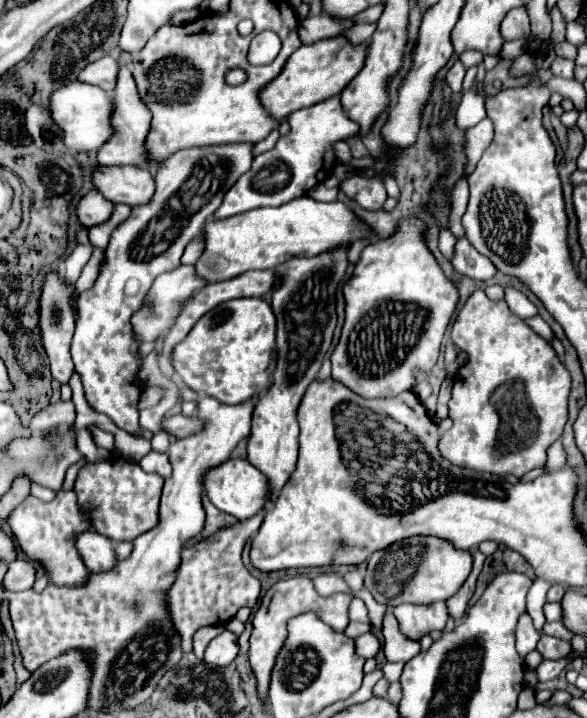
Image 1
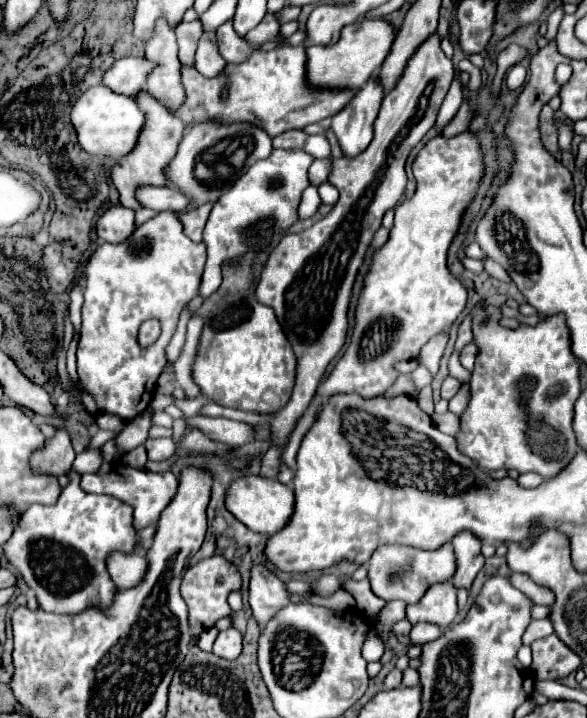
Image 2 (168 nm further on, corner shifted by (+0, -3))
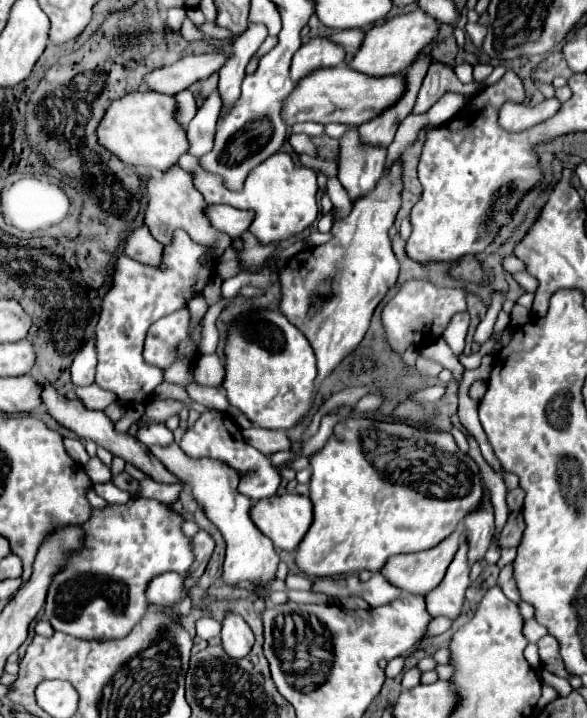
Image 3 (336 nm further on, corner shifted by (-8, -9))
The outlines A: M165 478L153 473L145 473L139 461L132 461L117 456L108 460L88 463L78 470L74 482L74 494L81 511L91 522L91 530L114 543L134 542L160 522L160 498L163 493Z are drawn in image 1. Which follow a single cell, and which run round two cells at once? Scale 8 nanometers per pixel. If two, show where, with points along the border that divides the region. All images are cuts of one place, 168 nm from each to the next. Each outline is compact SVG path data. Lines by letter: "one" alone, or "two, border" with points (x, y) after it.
A: one

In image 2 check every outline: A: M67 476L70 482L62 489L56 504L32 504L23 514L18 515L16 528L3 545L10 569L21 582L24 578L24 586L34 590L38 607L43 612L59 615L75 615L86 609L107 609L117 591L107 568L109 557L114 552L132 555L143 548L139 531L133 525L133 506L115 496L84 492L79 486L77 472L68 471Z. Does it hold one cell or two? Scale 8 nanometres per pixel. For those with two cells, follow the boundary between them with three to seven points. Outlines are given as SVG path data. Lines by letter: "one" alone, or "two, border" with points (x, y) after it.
A: one

